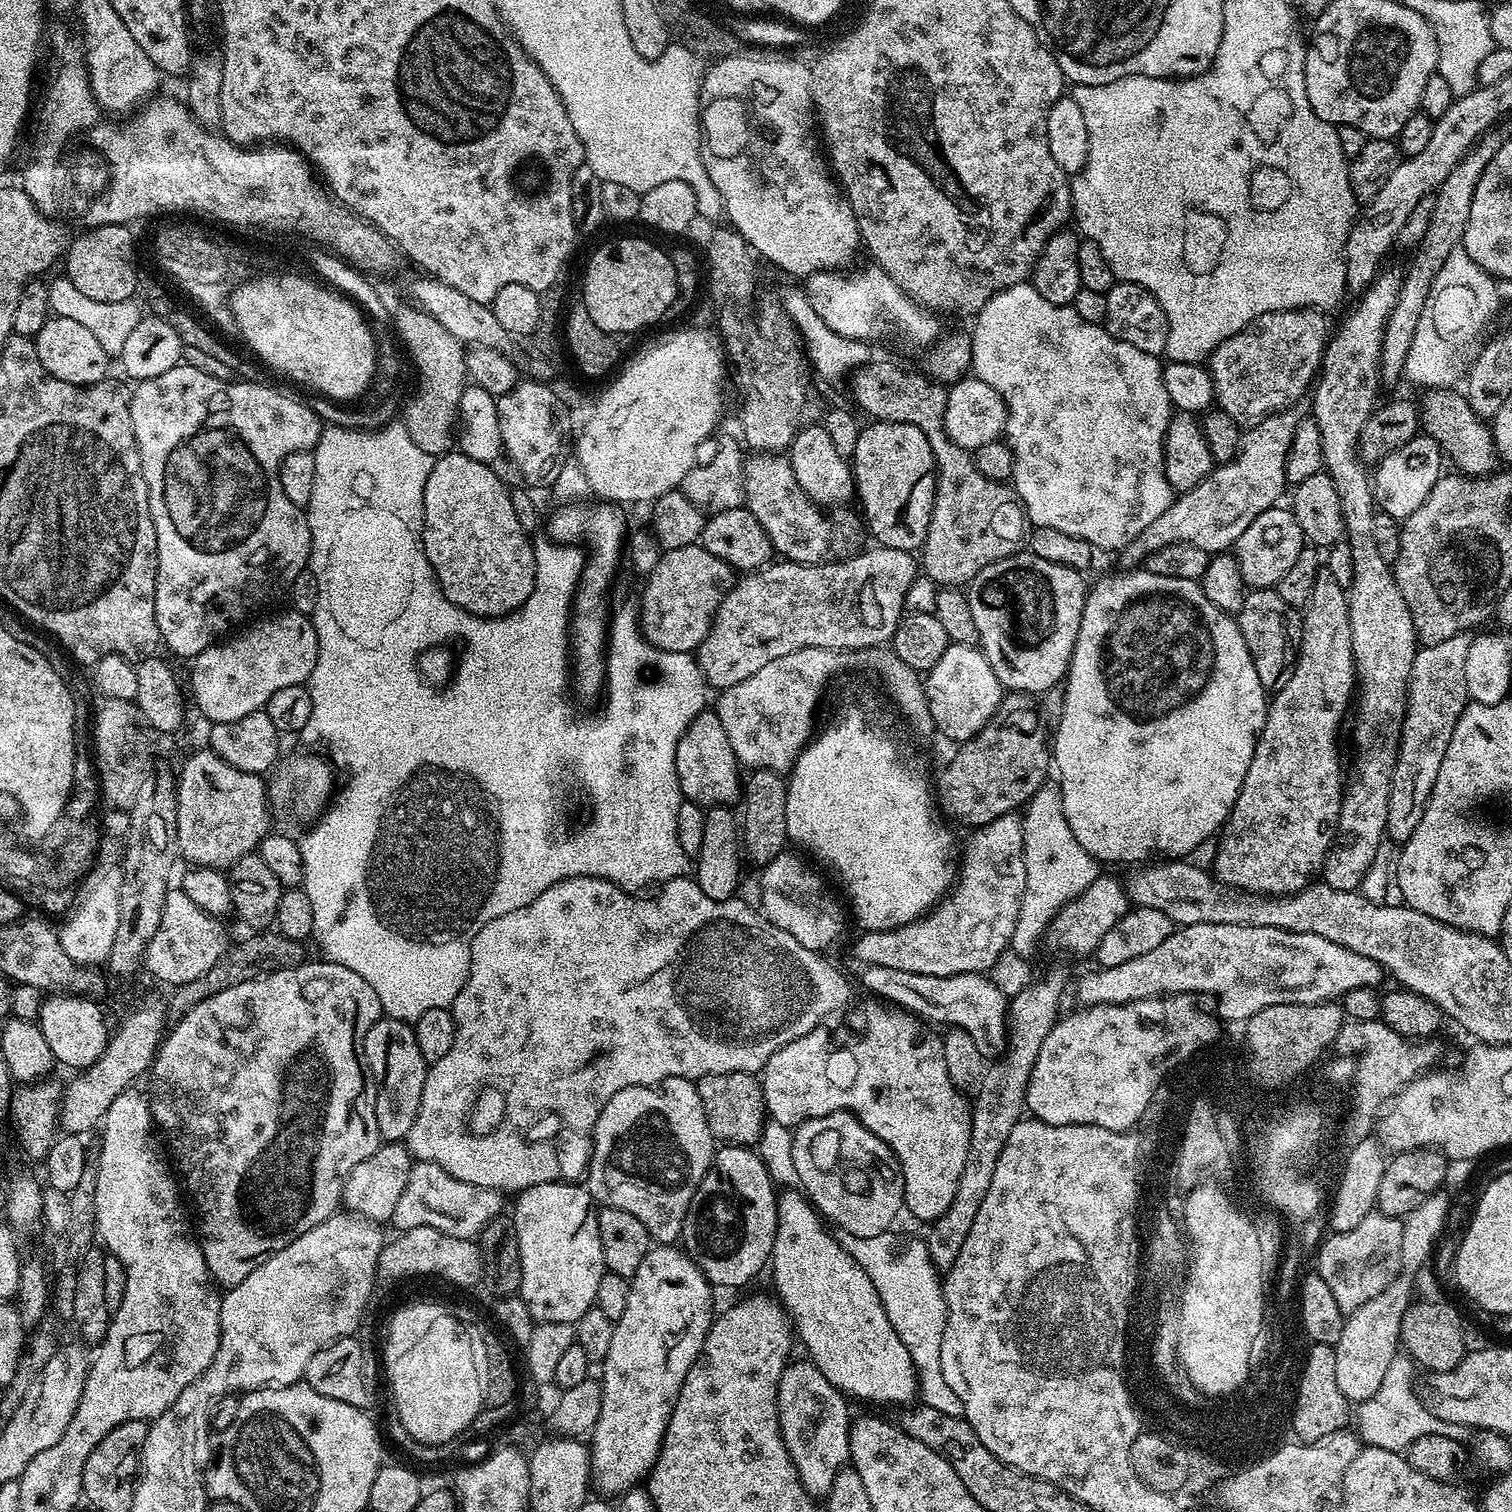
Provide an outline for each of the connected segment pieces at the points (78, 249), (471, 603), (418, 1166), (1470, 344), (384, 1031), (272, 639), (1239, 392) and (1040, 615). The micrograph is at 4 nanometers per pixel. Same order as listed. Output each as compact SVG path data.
M104 224L100 228L84 230L77 240L75 237L68 245L66 259L63 261L64 268L68 271L65 272L66 279L74 282L74 286L78 286L78 290L82 290L86 298L94 298L94 302L122 302L133 299L138 292L138 282L136 286L136 248L132 245L132 230L122 224Z
M459 450L448 452L445 456L439 457L433 463L430 470L430 478L426 478L426 494L424 495L424 529L422 530L422 542L426 550L426 558L434 570L436 580L440 583L440 589L462 610L466 610L472 616L507 616L509 612L515 612L530 598L534 590L534 554L532 553L534 544L530 539L529 533L522 530L522 522L518 522L518 514L514 514L514 502L509 485L504 485L500 481L500 476L495 472L496 469L491 463L483 464L480 461L467 457Z
M416 1160L410 1170L410 1178L406 1182L406 1190L402 1190L402 1198L398 1198L398 1206L394 1206L391 1220L400 1220L400 1232L409 1232L418 1226L430 1226L434 1230L442 1230L442 1234L475 1241L479 1237L480 1231L491 1220L501 1215L503 1208L500 1207L503 1206L504 1200L505 1197L493 1188L483 1188L482 1186L474 1186L470 1182L462 1182L458 1178L446 1174L446 1170L442 1170L442 1166L438 1166L434 1162Z
M1463 247L1456 248L1442 270L1438 270L1438 278L1434 278L1434 286L1430 286L1430 294L1426 298L1426 306L1422 306L1422 318L1418 318L1418 330L1414 330L1414 342L1410 342L1410 354L1406 354L1406 366L1403 379L1417 384L1420 390L1441 387L1442 382L1463 381L1482 345L1484 327L1496 316L1500 308L1500 292L1497 281Z
M381 1018L370 1026L364 1039L364 1055L367 1071L376 1079L374 1119L378 1122L380 1139L384 1142L400 1142L405 1139L418 1118L418 1106L422 1102L422 1090L426 1086L429 1064L418 1050L415 1027L406 1020Z
M295 610L287 611L280 612L277 616L268 616L257 624L249 623L247 625L249 628L245 632L237 631L211 644L194 657L191 661L192 696L200 707L198 708L199 715L212 720L213 724L238 722L238 718L246 718L246 714L261 711L264 705L270 702L270 698L274 698L276 691L308 681L314 670L314 662L318 658L316 631L309 617Z
M1284 308L1252 320L1238 334L1224 339L1209 356L1206 368L1210 374L1215 405L1237 424L1250 424L1277 411L1291 407L1315 379L1323 360L1330 334L1325 316L1319 309Z
M1021 550L1015 556L988 564L968 581L966 595L970 615L980 635L978 647L1005 689L1043 694L1065 679L1086 603L1086 583L1080 576L1083 575L1075 568L1062 566L1058 562L1046 562L1046 558L1038 558L1032 552Z

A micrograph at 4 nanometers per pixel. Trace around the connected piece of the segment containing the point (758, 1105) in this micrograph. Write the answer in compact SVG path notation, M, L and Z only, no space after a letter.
M727 1072L701 1076L695 1081L695 1086L698 1098L702 1098L702 1110L706 1110L706 1122L712 1131L713 1141L741 1146L752 1146L759 1141L766 1119L764 1086L753 1073Z

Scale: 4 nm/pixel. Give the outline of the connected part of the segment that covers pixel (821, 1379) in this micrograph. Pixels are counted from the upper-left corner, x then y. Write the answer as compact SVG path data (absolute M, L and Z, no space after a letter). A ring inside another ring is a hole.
M807 1358L793 1359L782 1370L782 1378L778 1382L778 1418L780 1433L786 1442L786 1450L792 1459L792 1465L798 1470L798 1478L802 1486L813 1498L827 1497L828 1491L834 1486L834 1478L849 1463L850 1430L852 1420L848 1416L848 1404L843 1392L839 1392Z

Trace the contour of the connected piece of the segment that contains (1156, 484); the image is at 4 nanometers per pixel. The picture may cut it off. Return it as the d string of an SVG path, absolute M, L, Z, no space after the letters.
M1030 282L1015 284L994 294L994 298L990 298L990 302L986 302L986 306L982 306L982 310L976 313L974 323L976 325L970 328L971 371L976 378L992 386L1004 399L1007 416L1003 435L1014 458L1010 484L1015 488L1020 503L1024 505L1027 523L1037 528L1054 526L1054 530L1063 530L1067 536L1090 542L1096 550L1100 548L1119 550L1134 542L1134 538L1138 538L1138 534L1142 534L1142 530L1146 530L1146 526L1150 526L1154 518L1160 517L1174 499L1172 487L1164 473L1164 435L1174 415L1174 407L1171 396L1163 384L1161 361L1138 350L1138 346L1130 346L1130 342L1114 338L1107 328L1083 321L1072 306L1046 302L1046 298L1042 298L1042 294L1038 294L1038 290Z

